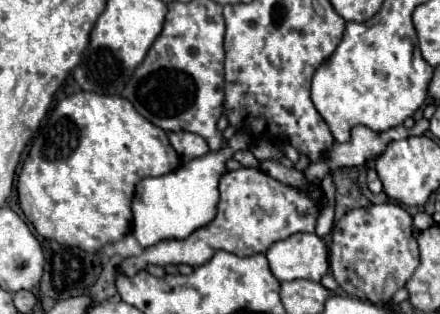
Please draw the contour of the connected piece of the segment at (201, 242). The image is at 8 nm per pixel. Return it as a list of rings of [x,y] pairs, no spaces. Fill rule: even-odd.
[[[237,169],[237,171],[227,171],[221,181],[219,181],[219,207],[217,207],[217,217],[191,233],[187,239],[181,241],[161,241],[153,247],[147,247],[143,255],[139,257],[129,257],[121,265],[121,273],[125,275],[135,275],[137,271],[145,269],[145,265],[203,265],[207,263],[215,251],[223,249],[235,255],[257,255],[265,253],[275,241],[287,239],[289,235],[295,233],[315,233],[315,223],[317,217],[321,215],[321,199],[319,197],[309,197],[299,187],[283,185],[281,181],[269,177],[261,169]]]

